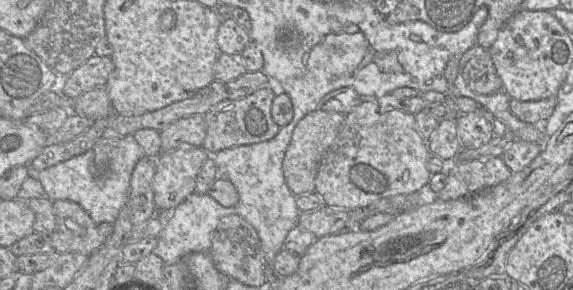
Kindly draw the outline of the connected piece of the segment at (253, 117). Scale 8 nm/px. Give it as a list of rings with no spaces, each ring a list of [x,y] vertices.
[[[270,81],[269,85],[242,99],[223,100],[214,105],[205,115],[206,136],[202,148],[214,155],[220,150],[239,145],[250,145],[272,139],[280,126],[272,119],[273,99],[284,90],[278,83]]]

